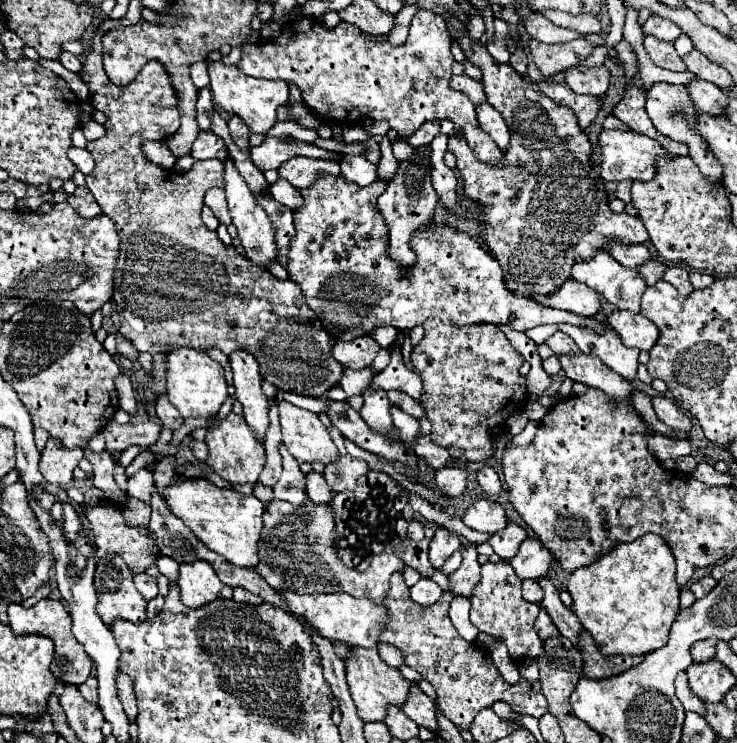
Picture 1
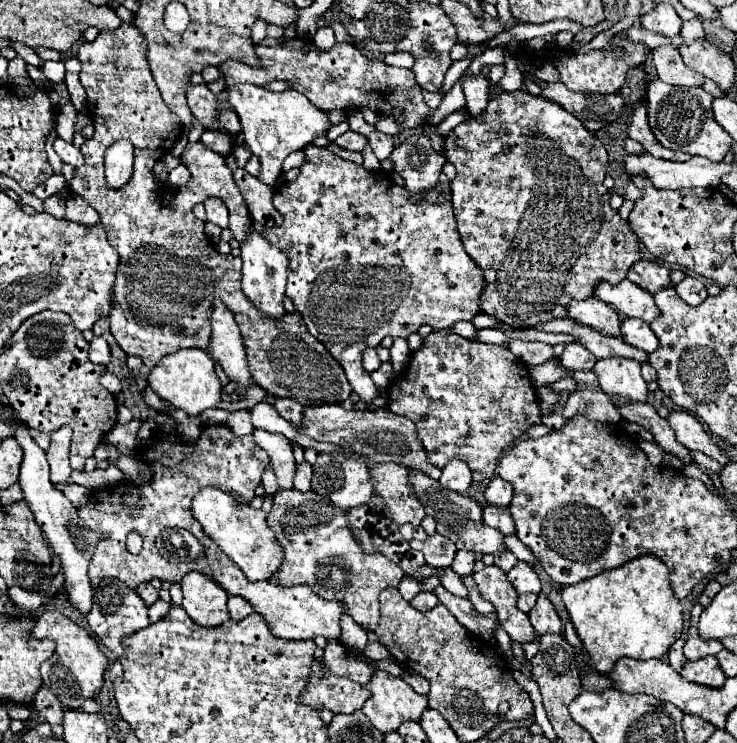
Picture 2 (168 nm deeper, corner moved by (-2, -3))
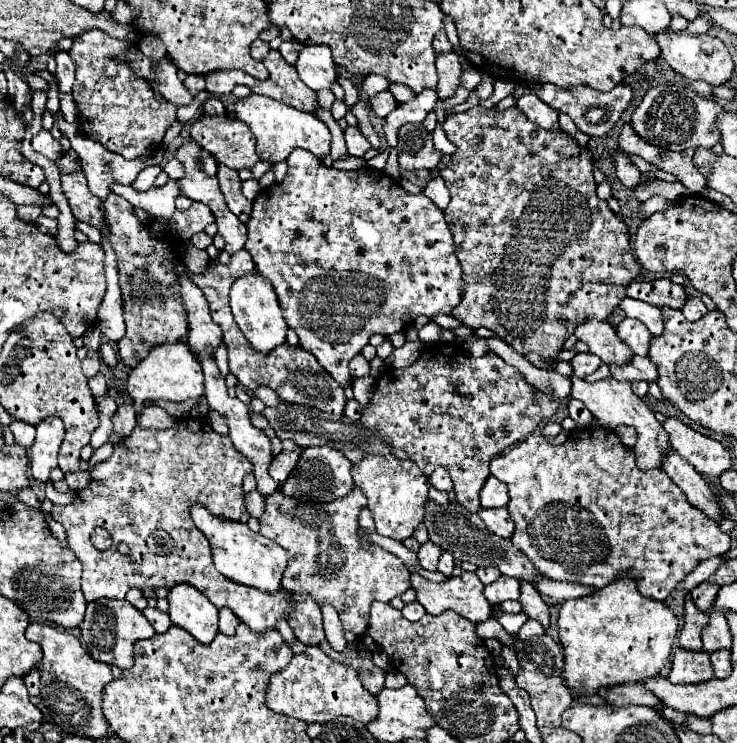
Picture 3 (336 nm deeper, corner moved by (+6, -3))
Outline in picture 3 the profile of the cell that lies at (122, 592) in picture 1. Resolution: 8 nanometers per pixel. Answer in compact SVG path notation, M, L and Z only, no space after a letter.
M105 598L103 602L89 602L85 620L79 626L81 628L81 640L87 646L89 654L105 664L115 664L121 670L133 666L133 642L141 638L151 638L155 634L149 620L135 610L127 600L113 600Z

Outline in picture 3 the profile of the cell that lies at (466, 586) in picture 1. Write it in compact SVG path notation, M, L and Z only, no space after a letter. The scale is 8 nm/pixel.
M443 552L441 558L439 558L437 570L443 572L443 574L447 574L447 576L451 576L453 568L455 568L455 558L453 558L453 554L451 554L451 552Z

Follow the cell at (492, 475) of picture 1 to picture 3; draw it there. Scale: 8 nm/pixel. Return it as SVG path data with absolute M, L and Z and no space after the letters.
M489 476L481 488L481 508L499 508L499 506L507 506L507 502L509 502L507 486L495 480L493 476Z

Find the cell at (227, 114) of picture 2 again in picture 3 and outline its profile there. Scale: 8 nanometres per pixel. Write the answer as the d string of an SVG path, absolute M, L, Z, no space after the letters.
M217 98L205 100L205 102L203 102L203 112L205 112L207 116L225 116L225 108L223 108L221 100L217 100Z

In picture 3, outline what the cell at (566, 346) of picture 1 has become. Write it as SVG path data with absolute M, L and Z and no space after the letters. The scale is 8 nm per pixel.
M577 352L569 364L573 366L573 374L577 378L585 378L587 374L595 372L601 366L599 358L595 358L595 354L591 352Z

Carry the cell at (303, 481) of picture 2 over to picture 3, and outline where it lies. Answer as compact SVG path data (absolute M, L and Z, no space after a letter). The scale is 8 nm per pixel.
M281 452L279 456L275 456L269 466L271 478L281 486L289 478L297 460L299 460L299 452Z

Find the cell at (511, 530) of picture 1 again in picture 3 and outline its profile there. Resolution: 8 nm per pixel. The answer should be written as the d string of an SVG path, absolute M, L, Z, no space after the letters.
M487 566L487 568L477 568L477 572L475 572L477 576L479 576L479 580L487 586L487 584L491 584L491 582L495 582L501 574L499 574L499 570L495 570L495 566Z

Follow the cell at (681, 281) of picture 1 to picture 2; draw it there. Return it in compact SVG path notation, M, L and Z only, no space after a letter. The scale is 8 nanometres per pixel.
M687 276L683 282L675 284L675 290L691 306L699 306L707 298L705 284L699 278L695 278L695 276Z

